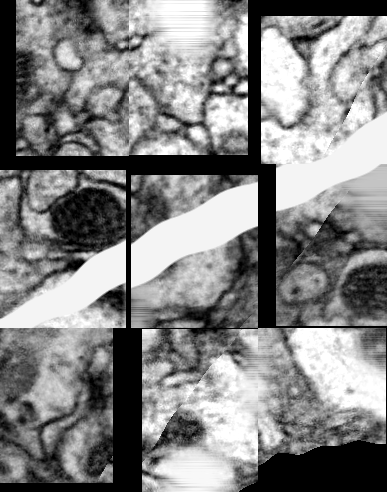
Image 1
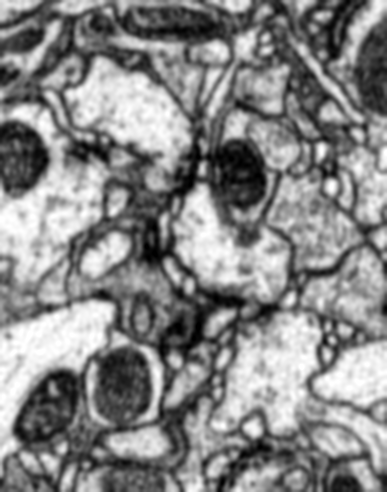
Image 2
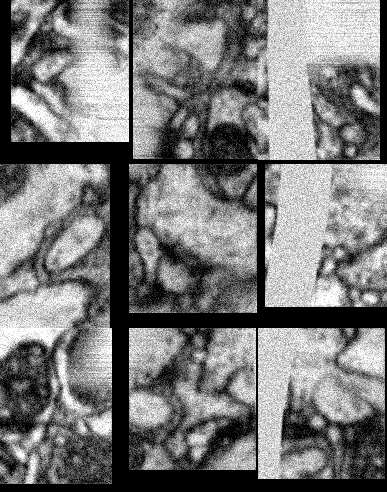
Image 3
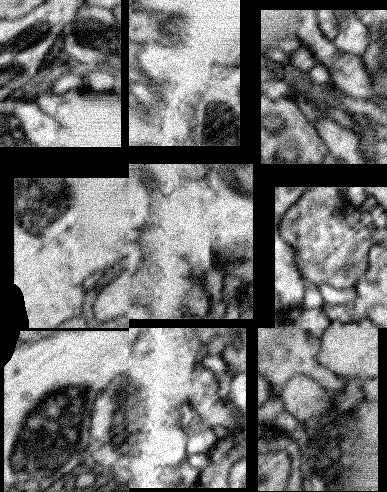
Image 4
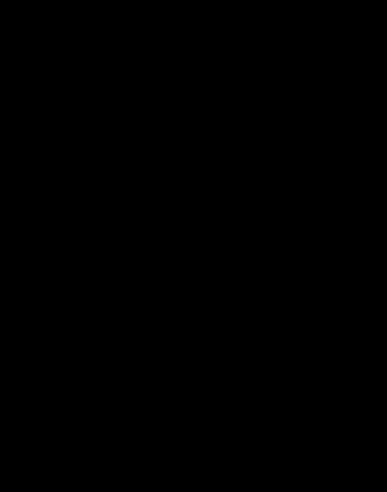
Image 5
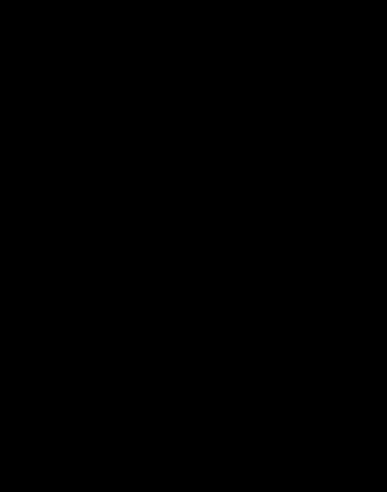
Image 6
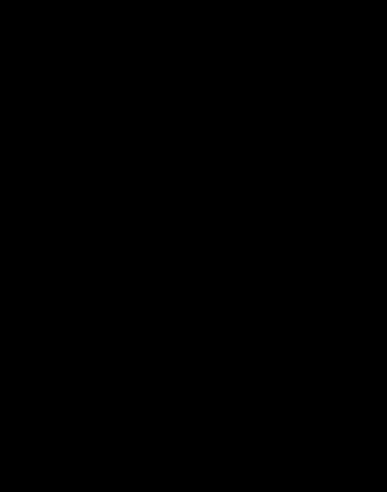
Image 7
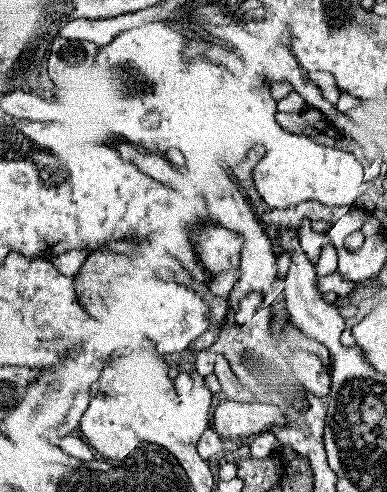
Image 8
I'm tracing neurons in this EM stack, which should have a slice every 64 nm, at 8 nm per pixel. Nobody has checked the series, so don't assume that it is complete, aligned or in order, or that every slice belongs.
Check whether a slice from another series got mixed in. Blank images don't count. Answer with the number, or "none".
none

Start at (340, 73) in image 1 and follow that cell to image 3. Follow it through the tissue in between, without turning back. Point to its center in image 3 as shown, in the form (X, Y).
(340, 409)

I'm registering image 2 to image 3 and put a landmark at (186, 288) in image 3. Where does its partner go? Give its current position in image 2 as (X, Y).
(212, 316)

